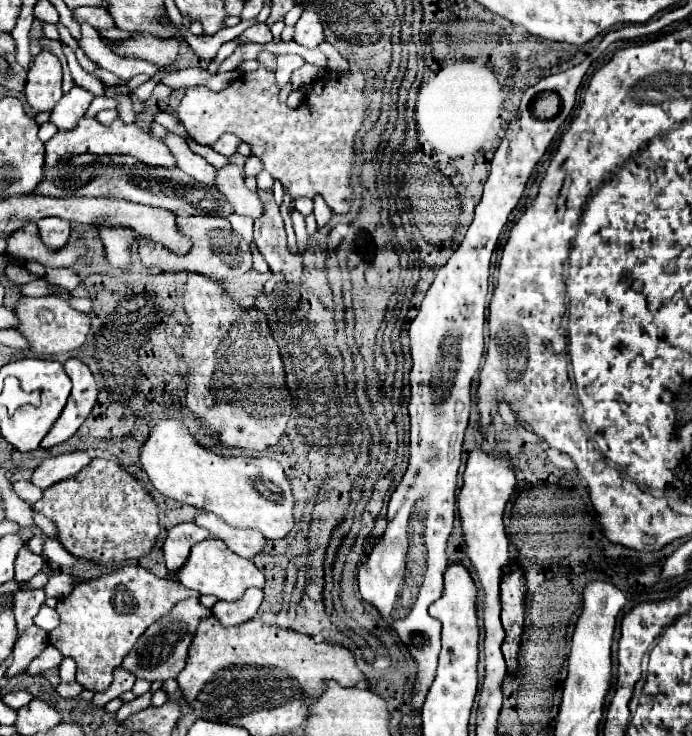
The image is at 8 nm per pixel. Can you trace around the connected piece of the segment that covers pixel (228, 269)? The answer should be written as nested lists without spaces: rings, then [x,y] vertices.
[[[210,214],[176,216],[176,218],[178,218],[178,222],[176,222],[178,234],[192,242],[190,252],[188,254],[172,254],[160,242],[154,242],[152,238],[146,238],[146,236],[138,236],[136,238],[138,254],[140,254],[140,260],[144,266],[158,266],[158,268],[170,270],[170,272],[198,272],[212,280],[236,278],[252,268],[252,256],[250,256],[248,242],[238,232],[232,230],[232,226],[226,218],[210,216]]]

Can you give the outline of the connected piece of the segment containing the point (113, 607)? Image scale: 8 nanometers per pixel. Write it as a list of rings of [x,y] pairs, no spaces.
[[[122,566],[112,574],[78,584],[68,596],[60,598],[56,606],[60,626],[48,634],[48,640],[62,656],[74,658],[78,666],[76,682],[84,690],[104,692],[112,684],[114,668],[120,666],[124,654],[132,650],[144,630],[168,614],[174,604],[192,596],[198,594],[172,578],[158,578],[140,566]]]

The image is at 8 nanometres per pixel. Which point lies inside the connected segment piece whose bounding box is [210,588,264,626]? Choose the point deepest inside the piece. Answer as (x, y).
(227, 613)

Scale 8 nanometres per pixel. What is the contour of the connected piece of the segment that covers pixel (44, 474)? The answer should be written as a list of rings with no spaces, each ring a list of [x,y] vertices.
[[[66,452],[66,454],[50,456],[38,464],[30,482],[40,490],[46,490],[50,484],[78,474],[80,468],[84,468],[88,462],[90,456],[86,452]]]

